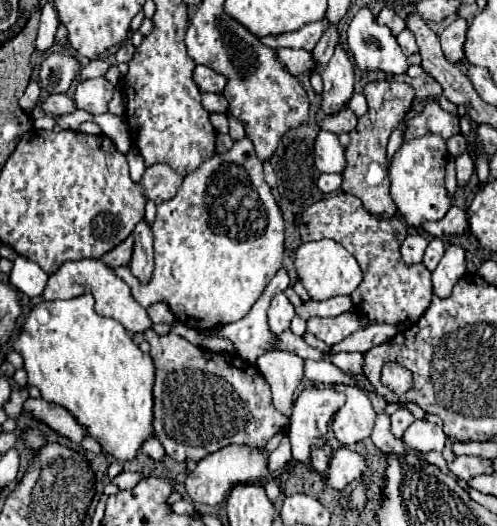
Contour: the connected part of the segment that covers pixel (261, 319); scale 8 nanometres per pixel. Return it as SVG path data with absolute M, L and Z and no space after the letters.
M279 268L275 278L267 284L261 298L255 302L255 306L249 310L249 314L233 324L223 326L221 338L229 338L237 352L243 354L245 362L255 364L259 356L275 350L277 336L269 330L267 324L267 308L273 298L273 294L285 290L291 284L289 274L285 268Z

